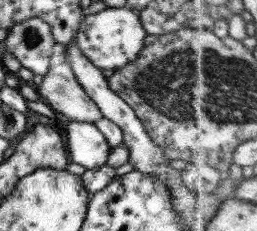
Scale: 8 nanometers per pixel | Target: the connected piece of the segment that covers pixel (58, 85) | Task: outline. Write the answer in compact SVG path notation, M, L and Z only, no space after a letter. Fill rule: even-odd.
M55 44L47 73L37 79L36 93L51 110L62 113L68 121L93 124L102 117L101 112L76 82L65 54L64 46Z

